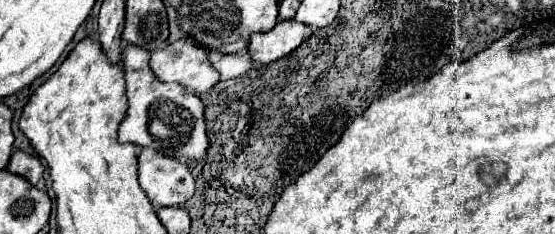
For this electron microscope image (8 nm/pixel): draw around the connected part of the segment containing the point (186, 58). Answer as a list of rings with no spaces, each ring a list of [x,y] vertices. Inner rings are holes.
[[[192,38],[178,40],[164,50],[152,52],[150,68],[158,80],[180,82],[196,94],[204,94],[220,82],[220,74],[208,60],[208,52]]]

